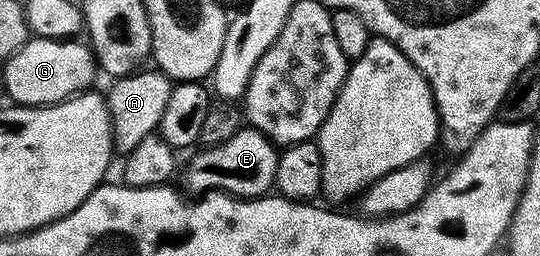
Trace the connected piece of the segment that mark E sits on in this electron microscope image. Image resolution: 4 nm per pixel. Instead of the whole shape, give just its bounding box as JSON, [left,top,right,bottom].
[180,126,279,200]

